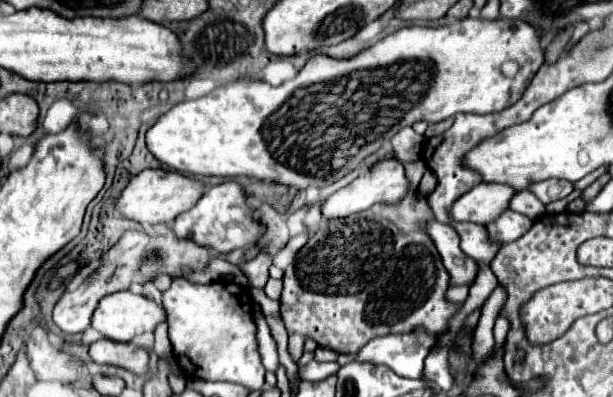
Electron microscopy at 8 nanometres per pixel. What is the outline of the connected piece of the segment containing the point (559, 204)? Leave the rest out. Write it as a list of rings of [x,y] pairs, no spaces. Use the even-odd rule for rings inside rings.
[[[572,190],[572,192],[570,192],[566,198],[546,204],[546,212],[548,212],[548,214],[560,214],[560,212],[564,212],[564,210],[566,210],[566,206],[568,206],[568,204],[570,204],[574,198],[578,198],[580,194],[582,194],[582,190]]]

